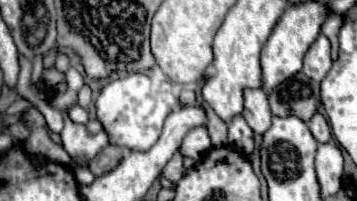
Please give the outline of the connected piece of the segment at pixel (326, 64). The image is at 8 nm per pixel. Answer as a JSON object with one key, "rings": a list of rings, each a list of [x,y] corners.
{"rings":[[[318,35],[318,39],[310,45],[310,49],[304,55],[304,75],[308,75],[312,81],[322,81],[326,77],[326,73],[332,67],[332,59],[330,59],[330,41],[326,39],[326,35]]]}

